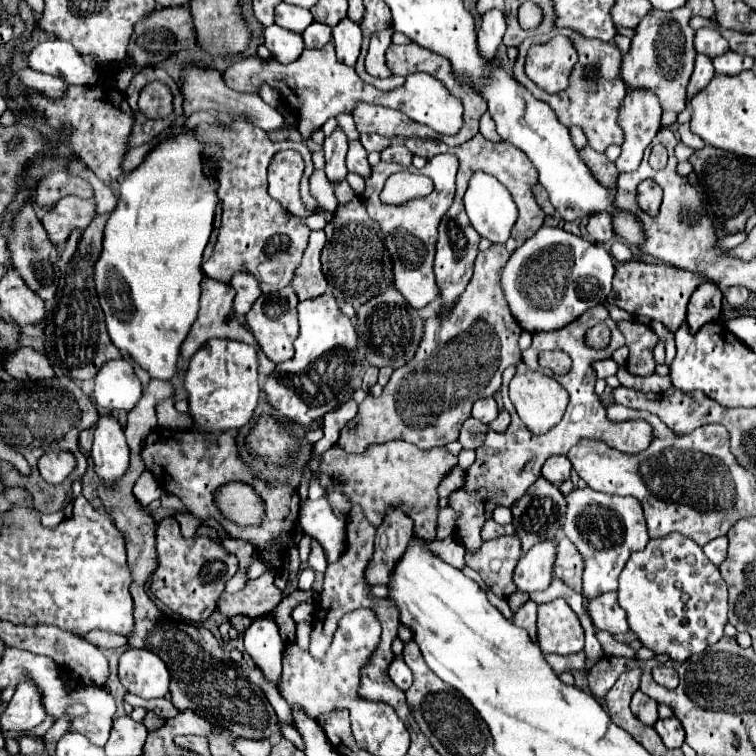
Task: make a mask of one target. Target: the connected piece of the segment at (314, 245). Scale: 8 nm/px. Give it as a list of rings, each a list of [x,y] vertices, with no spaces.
[[[324,231],[310,233],[306,253],[302,257],[302,263],[298,265],[298,269],[294,273],[292,283],[290,283],[300,301],[320,297],[328,287],[328,281],[320,269],[320,251],[322,251],[324,243],[326,243]]]

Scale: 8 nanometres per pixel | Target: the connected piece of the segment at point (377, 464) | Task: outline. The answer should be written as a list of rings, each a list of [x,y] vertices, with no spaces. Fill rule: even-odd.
[[[386,441],[372,443],[364,453],[344,453],[338,445],[332,445],[326,453],[320,455],[318,479],[328,491],[328,475],[338,483],[352,505],[360,505],[362,513],[372,525],[382,523],[382,513],[388,505],[400,507],[414,519],[414,533],[424,539],[434,539],[436,535],[436,517],[438,517],[438,493],[436,487],[440,479],[456,465],[456,457],[446,453],[446,449],[428,449],[422,451],[416,445],[406,441]],[[330,469],[330,473],[328,473]]]

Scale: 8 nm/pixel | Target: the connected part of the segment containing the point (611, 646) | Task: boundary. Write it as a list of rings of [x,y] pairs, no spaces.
[[[596,629],[596,637],[604,649],[606,655],[614,655],[614,657],[634,657],[634,649],[622,641],[616,641],[614,635]]]

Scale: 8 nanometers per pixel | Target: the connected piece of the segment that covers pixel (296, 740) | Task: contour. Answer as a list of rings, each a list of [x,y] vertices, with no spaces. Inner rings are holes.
[[[281,723],[280,730],[281,730],[281,734],[284,738],[286,738],[289,741],[291,741],[292,743],[294,743],[294,745],[296,745],[296,747],[298,747],[298,749],[304,751],[304,743],[302,741],[302,738],[300,737],[300,734],[298,733],[298,731],[295,728]]]

